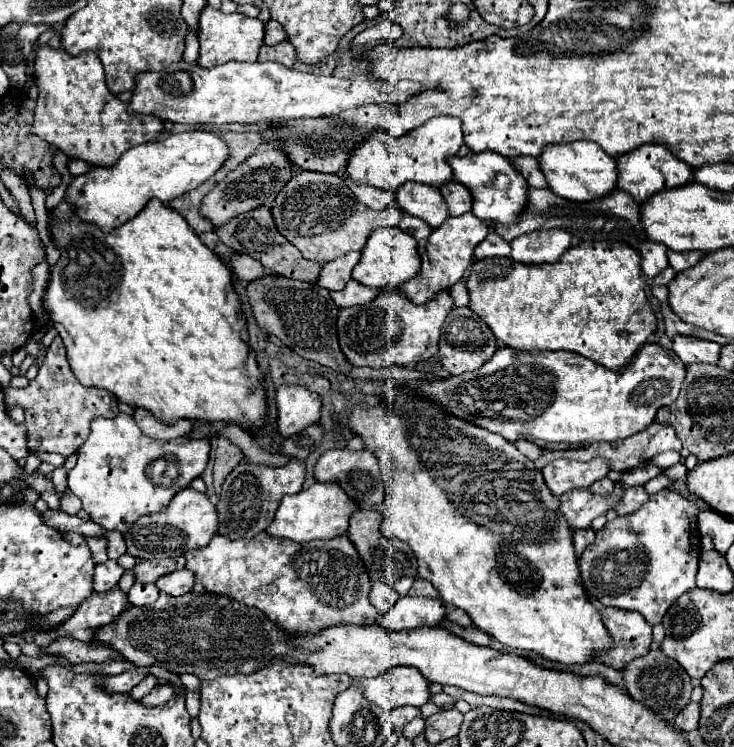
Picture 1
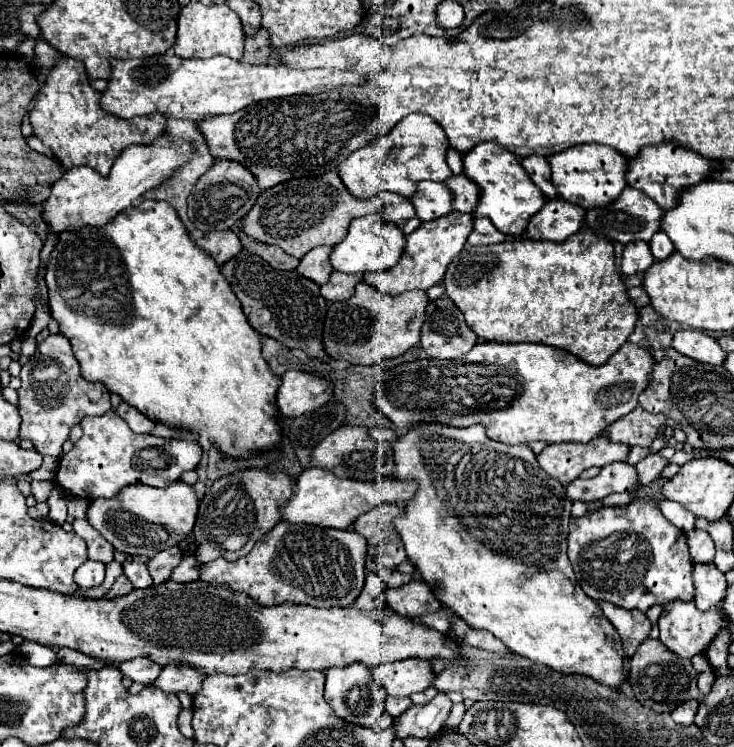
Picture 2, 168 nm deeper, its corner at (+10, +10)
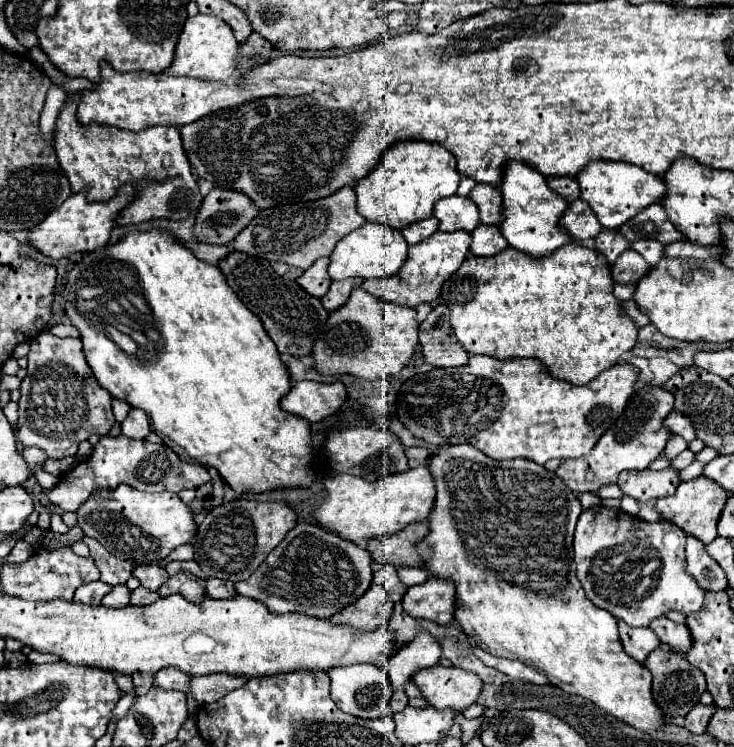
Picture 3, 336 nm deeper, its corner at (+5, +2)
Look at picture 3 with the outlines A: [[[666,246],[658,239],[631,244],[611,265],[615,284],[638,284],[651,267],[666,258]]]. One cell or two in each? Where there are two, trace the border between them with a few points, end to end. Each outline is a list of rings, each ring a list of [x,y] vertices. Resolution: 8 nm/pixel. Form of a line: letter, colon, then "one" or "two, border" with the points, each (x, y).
A: two, border (630, 248), (635, 250), (650, 267)

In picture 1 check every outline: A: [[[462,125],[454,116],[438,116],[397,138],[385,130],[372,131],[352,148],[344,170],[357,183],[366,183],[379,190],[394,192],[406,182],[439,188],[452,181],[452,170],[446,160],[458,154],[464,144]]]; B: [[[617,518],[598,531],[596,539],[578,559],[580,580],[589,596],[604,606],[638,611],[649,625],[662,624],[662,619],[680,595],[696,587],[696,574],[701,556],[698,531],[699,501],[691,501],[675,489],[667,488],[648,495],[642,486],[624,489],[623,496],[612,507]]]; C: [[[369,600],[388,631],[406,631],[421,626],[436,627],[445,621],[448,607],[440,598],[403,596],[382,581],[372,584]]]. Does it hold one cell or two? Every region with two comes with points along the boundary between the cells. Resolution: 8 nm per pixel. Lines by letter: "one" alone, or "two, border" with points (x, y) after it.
A: one
B: two, border (649, 496), (631, 514), (617, 517)
C: two, border (399, 595), (390, 609), (380, 618)

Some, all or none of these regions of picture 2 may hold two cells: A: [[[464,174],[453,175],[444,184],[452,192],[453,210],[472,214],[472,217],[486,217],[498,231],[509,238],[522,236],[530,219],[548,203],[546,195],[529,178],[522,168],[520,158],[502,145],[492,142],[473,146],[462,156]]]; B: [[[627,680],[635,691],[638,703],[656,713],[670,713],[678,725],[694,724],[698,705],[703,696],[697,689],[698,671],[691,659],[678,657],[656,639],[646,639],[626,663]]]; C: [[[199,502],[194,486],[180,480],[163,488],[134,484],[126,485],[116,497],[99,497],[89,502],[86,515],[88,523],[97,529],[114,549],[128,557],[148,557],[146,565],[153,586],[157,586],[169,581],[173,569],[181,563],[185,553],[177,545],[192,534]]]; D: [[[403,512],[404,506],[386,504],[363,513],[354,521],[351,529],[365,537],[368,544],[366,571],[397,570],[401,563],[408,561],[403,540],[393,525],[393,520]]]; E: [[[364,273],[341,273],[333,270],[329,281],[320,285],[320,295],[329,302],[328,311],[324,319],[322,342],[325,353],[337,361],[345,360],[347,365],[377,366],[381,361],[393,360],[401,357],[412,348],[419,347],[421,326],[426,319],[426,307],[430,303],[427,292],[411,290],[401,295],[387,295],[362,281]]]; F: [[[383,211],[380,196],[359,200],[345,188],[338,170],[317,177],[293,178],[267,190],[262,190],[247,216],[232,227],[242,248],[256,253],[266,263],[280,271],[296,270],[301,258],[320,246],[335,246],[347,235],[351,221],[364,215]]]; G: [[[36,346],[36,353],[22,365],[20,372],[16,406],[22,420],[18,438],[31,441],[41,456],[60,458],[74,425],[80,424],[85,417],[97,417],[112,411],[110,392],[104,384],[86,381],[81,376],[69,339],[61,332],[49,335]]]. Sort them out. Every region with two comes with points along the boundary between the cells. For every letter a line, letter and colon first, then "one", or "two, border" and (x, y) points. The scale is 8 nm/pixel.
A: two, border (463, 174), (477, 186), (478, 190), (477, 201), (471, 211), (472, 213)
B: two, border (699, 700), (690, 698), (679, 704), (670, 713)
C: two, border (176, 546), (164, 548), (149, 558)
D: one
E: two, border (361, 279), (355, 285), (351, 296), (345, 300), (329, 303)
F: two, border (240, 224), (242, 232), (249, 238), (279, 246), (299, 260)
G: one

